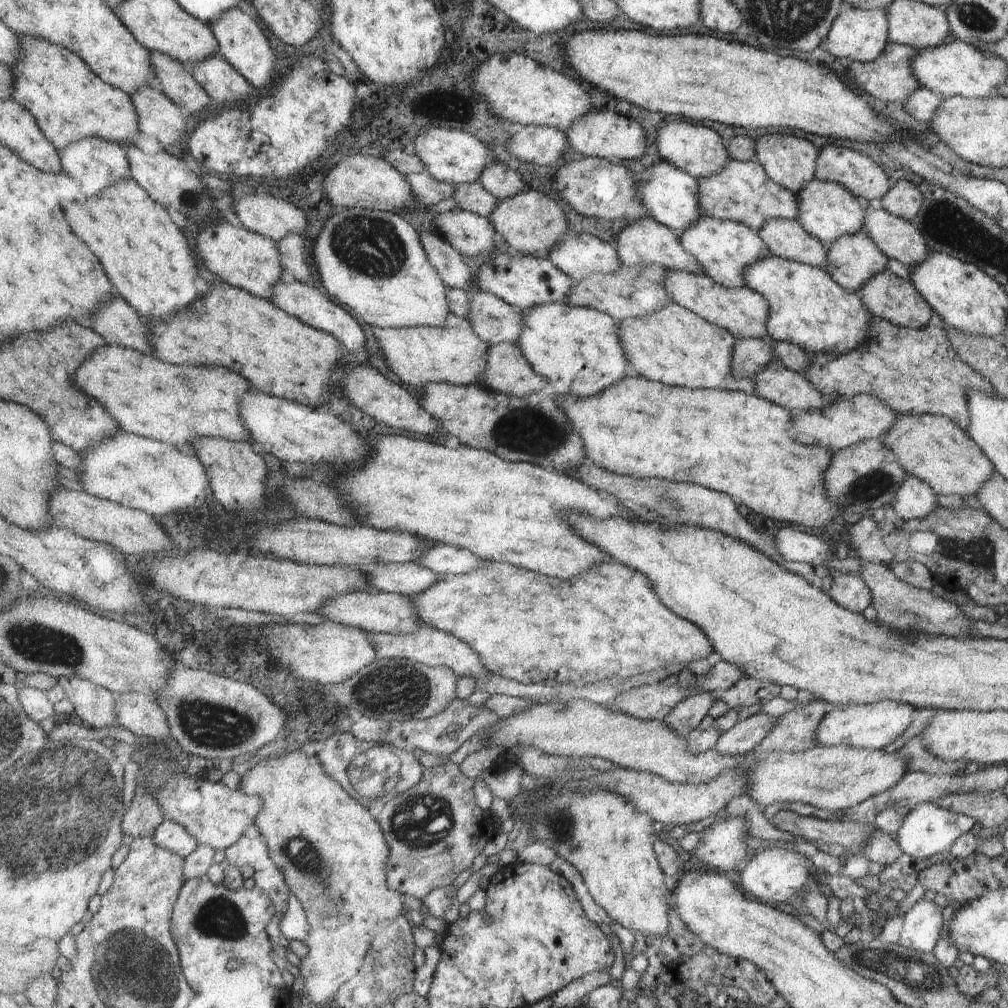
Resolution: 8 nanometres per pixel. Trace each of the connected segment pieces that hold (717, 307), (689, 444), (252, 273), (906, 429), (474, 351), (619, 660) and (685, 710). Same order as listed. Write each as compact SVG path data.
M666 269L666 291L671 301L687 307L699 318L729 331L734 338L761 338L766 334L767 303L747 287L724 287L703 274Z
M636 373L622 378L622 380L623 382L619 382L617 386L610 386L609 390L605 389L603 392L591 396L591 398L579 398L579 396L571 393L564 394L563 396L555 395L558 403L559 400L563 400L561 406L565 404L565 408L563 408L565 416L573 422L575 432L579 432L579 436L583 438L587 459L591 459L596 465L603 467L609 472L636 479L663 479L672 483L691 482L714 491L727 493L741 509L753 511L761 517L773 518L773 520L779 520L779 522L788 521L795 528L823 526L837 516L842 516L838 507L828 499L824 486L821 484L821 480L819 480L821 472L825 470L832 452L829 449L799 444L787 434L788 426L793 423L796 411L788 411L768 400L741 391L675 388L675 386L664 385L657 381L653 382L651 379Z
M218 217L201 230L197 236L196 256L202 259L211 277L219 278L233 286L245 289L255 296L269 299L274 294L274 286L286 272L280 263L276 242L248 228L237 228Z
M895 413L894 422L877 440L895 455L898 465L905 473L928 484L935 495L953 494L961 498L974 495L983 481L997 473L979 447L954 422L939 415Z
M451 313L443 326L383 328L370 325L388 368L406 384L455 383L469 386L480 382L491 344L475 332L469 319Z
M613 560L601 561L597 566L593 566L589 572L583 572L575 578L569 580L559 580L559 578L549 578L532 570L515 566L508 562L485 561L484 565L477 570L472 570L467 574L456 575L453 573L440 574L440 579L426 588L423 592L416 594L412 600L414 613L418 620L437 630L452 634L474 648L477 654L482 658L486 669L493 675L499 675L511 680L521 682L521 684L540 684L548 687L557 684L575 683L576 686L582 684L593 684L597 680L605 680L605 678L631 678L631 676L639 676L645 672L655 672L659 668L668 666L669 664L689 664L692 660L704 658L706 654L711 652L710 641L703 634L703 631L697 626L693 626L689 620L679 618L675 612L671 612L669 608L665 608L659 600L659 596L651 590L647 576L639 574L633 568L623 566L621 562L613 562Z
M701 691L680 702L663 721L687 739L714 702L714 692Z

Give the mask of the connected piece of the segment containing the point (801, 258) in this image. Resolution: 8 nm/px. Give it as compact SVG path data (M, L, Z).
M769 219L754 231L771 255L824 268L826 245L807 234L795 219Z

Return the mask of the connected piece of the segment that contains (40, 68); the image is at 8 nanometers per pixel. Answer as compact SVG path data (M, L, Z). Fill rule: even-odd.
M19 35L18 37L21 43L21 54L9 66L14 75L12 98L34 114L38 125L57 150L83 137L99 137L118 142L121 146L130 145L132 135L140 132L136 108L130 95L111 83L106 83L102 77L94 73L94 70L91 70L88 63L66 46L56 45L49 39L37 35Z

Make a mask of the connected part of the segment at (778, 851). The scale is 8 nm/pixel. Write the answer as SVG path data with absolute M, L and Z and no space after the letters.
M783 844L763 849L753 855L749 862L740 868L739 874L740 885L753 898L766 905L774 902L788 902L800 892L808 878L807 858L792 850L789 845L785 847Z

